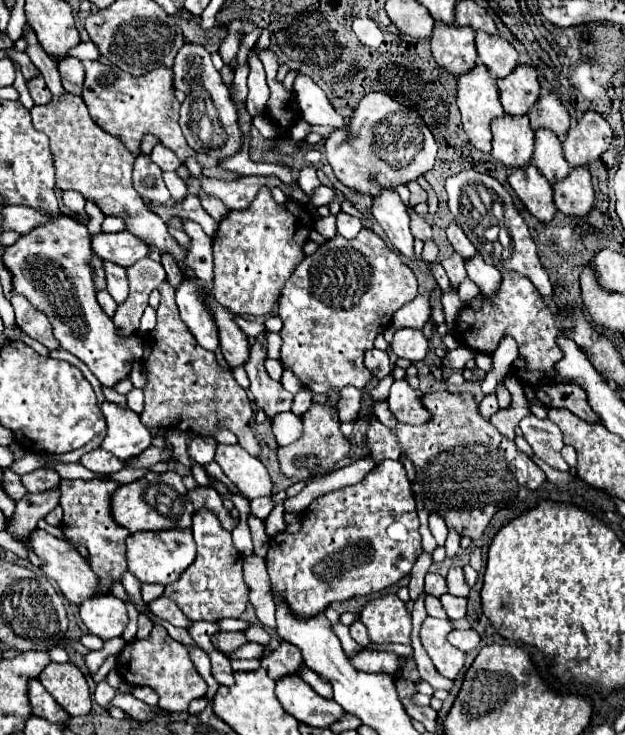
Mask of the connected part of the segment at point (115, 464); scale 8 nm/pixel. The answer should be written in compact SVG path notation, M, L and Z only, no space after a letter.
M101 447L85 453L79 463L81 463L83 467L87 467L89 471L101 473L101 475L111 475L111 473L123 469L123 461L115 459L115 455L111 455L109 451L105 451L105 449L101 449Z

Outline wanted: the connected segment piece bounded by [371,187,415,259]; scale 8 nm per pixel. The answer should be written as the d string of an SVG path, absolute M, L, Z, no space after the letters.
M383 187L381 193L373 197L371 213L377 219L377 223L385 229L385 233L387 233L389 241L395 245L395 249L399 249L409 259L415 259L407 205L401 201L399 193L395 189Z

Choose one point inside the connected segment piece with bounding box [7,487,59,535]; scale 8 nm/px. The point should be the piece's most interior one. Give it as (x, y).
(31, 509)

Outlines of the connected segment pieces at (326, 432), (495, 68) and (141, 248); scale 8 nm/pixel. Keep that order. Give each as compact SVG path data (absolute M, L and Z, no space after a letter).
M311 405L311 409L303 415L303 425L305 425L303 437L299 437L291 445L281 447L277 451L281 471L287 477L299 477L299 479L319 477L319 475L325 475L325 473L333 471L333 465L339 459L343 459L349 453L349 447L351 447L349 441L339 431L337 413L331 407L325 407L325 405Z
M477 31L475 45L477 45L479 63L483 63L493 77L497 79L505 77L517 67L517 51L507 39Z
M129 231L119 233L97 233L91 237L93 253L97 253L103 261L117 263L121 267L129 267L131 263L147 257L147 243Z

